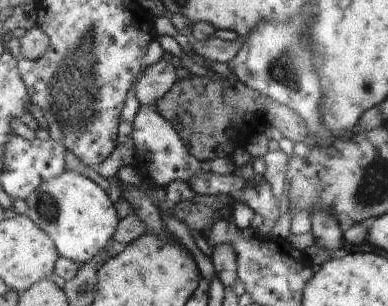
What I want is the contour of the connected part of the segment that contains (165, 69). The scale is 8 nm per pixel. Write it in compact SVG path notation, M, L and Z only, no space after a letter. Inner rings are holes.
M164 59L149 65L135 83L136 97L141 105L155 105L178 79L176 68Z

